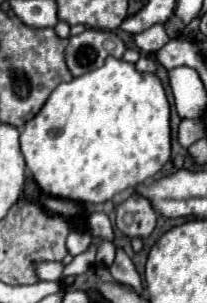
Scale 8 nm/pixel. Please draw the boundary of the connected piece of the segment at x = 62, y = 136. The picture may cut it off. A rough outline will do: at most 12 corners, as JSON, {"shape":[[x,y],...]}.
{"shape":[[113,56],[21,128],[37,186],[103,204],[171,156],[155,74]]}

